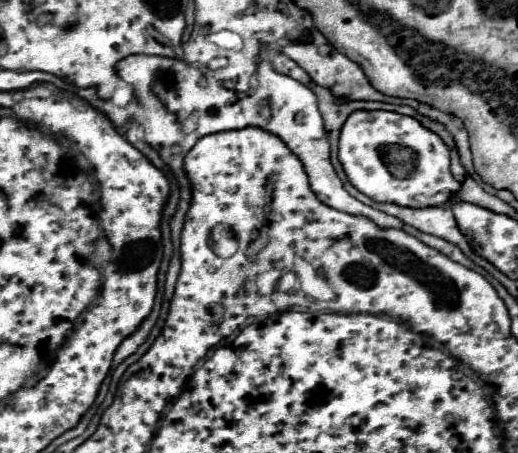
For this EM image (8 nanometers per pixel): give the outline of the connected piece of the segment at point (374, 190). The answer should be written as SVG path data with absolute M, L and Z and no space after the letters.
M354 111L348 115L348 119L344 121L342 129L340 129L340 137L338 137L338 159L350 179L350 183L364 195L368 195L372 201L378 201L378 203L396 203L396 205L402 205L402 207L424 207L424 203L420 203L422 197L430 197L434 193L452 193L452 191L458 191L460 189L460 183L452 177L450 173L450 149L448 145L430 129L426 129L420 121L416 121L414 117L408 117L408 115L400 115L396 111Z

